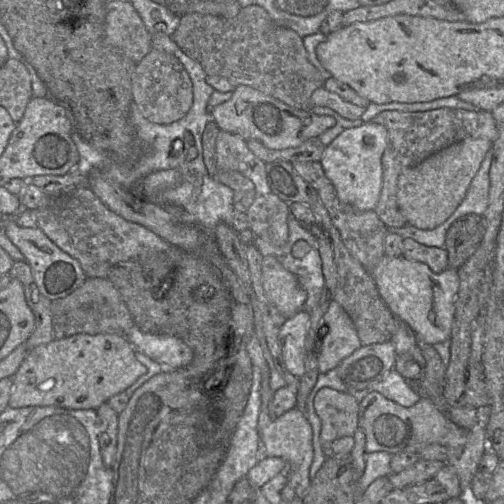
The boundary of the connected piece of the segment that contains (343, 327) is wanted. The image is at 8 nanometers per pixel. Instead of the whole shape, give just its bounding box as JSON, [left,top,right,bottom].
[315,301,361,372]

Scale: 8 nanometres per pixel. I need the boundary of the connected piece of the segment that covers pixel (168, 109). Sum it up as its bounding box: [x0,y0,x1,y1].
[132,49,193,125]

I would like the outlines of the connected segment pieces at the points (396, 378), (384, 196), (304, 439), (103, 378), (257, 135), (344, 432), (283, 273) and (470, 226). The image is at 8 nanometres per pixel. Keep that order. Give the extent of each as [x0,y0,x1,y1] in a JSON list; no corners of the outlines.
[[367,369,421,407],[372,108,498,227],[261,407,314,499],[8,334,146,409],[211,85,336,150],[314,388,359,445],[262,256,307,318],[444,214,485,270]]

